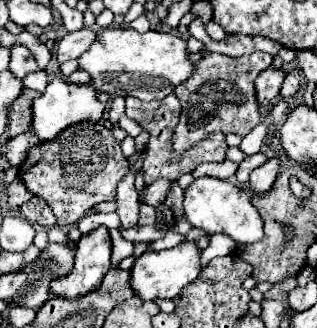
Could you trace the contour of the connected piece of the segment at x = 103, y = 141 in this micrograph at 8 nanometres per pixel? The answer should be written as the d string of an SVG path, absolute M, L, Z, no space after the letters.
M78 123L70 129L66 129L64 133L60 133L54 141L46 141L38 147L34 147L28 153L28 159L24 161L24 165L20 167L20 179L24 181L24 185L38 197L42 197L50 209L56 215L56 223L60 227L68 227L68 225L76 225L84 215L88 215L88 211L102 203L102 201L114 201L116 197L116 185L120 183L120 179L128 173L128 161L120 151L118 141L114 139L112 131L102 127L100 123L92 125L92 123Z

